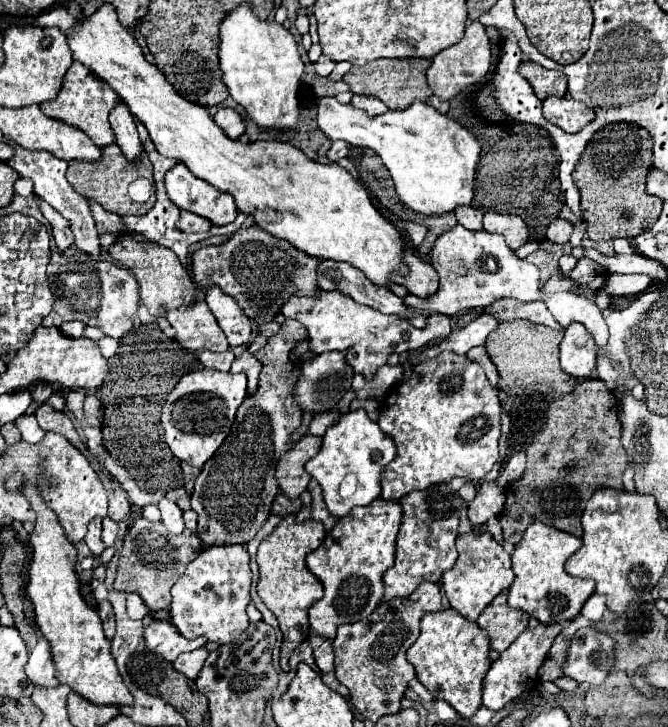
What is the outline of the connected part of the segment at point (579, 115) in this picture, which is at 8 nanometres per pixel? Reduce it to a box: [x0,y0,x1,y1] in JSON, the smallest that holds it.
[542,97,594,133]

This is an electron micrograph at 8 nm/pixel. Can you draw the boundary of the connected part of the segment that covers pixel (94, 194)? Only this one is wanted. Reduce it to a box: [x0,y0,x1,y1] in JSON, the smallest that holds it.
[66,143,152,215]

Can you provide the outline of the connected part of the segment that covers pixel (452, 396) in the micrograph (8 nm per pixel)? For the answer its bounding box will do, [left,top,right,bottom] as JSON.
[378,351,502,501]

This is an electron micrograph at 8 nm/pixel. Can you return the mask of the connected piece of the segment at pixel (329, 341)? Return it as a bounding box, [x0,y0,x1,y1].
[282,291,450,377]

